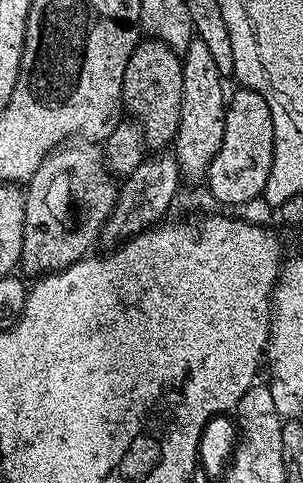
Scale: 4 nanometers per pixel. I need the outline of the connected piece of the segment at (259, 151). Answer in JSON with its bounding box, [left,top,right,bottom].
[206,86,274,206]

